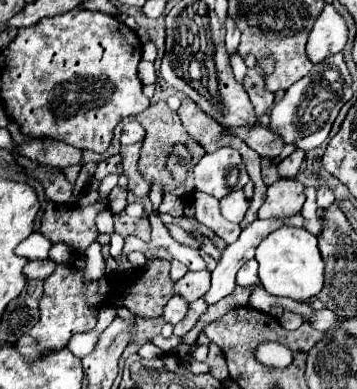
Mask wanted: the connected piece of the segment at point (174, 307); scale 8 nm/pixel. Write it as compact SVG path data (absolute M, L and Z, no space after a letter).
M173 296L173 298L167 302L163 316L165 316L165 320L167 320L169 324L177 324L177 322L181 322L181 320L185 318L187 308L189 308L189 302L187 302L187 300L183 300L181 296Z

